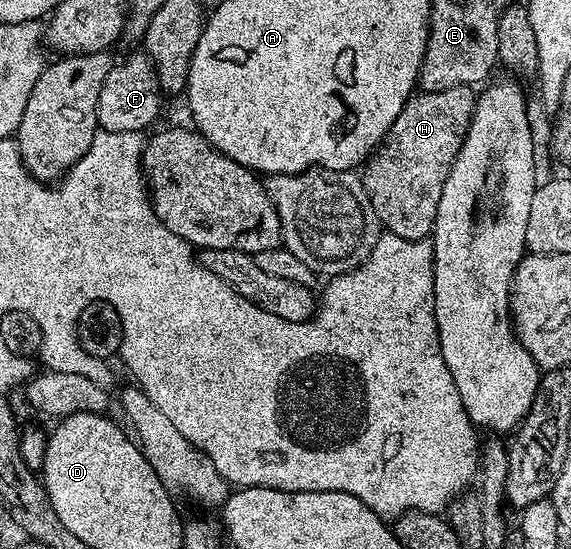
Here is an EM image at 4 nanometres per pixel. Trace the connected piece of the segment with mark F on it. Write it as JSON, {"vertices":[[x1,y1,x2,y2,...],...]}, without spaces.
{"vertices":[[144,54,129,56,122,64,121,61,114,63,112,70,107,74,107,78,101,83,99,102,97,103,97,127,103,132,144,133,145,127,160,114,161,100,163,101,163,93,149,57]]}

